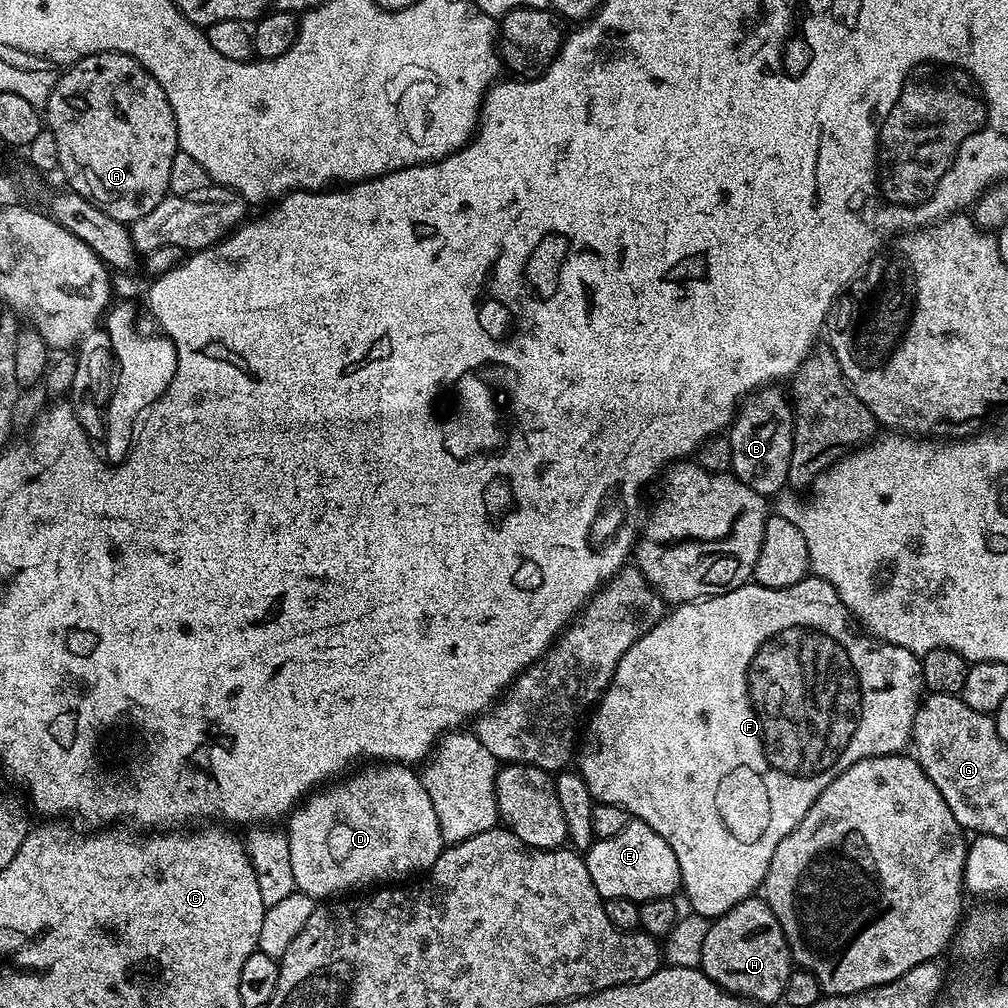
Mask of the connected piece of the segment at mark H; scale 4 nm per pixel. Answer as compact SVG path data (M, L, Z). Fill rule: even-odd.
M749 898L731 908L724 916L715 917L708 925L706 938L700 947L699 969L705 972L719 988L732 993L733 996L749 1002L757 1000L760 1004L779 1001L786 990L786 978L790 978L790 974L794 971L794 961L791 952L788 951L782 926L770 910L768 901L763 898Z

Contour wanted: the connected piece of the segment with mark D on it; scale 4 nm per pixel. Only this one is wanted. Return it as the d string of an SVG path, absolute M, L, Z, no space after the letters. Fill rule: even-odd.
M376 762L356 771L343 782L329 783L311 793L287 817L286 835L295 891L304 892L313 898L336 898L357 890L400 882L408 878L403 876L408 876L411 872L427 873L444 851L446 845L438 826L438 814L434 814L434 802L430 802L430 794L423 779L417 773L415 776L411 767Z

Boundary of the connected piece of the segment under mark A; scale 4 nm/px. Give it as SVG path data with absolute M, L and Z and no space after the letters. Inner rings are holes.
M99 52L93 56L82 58L73 68L63 72L46 105L46 128L47 131L54 134L54 138L58 138L59 171L64 172L65 178L68 179L67 187L82 198L89 200L90 203L98 205L106 214L110 214L110 218L131 225L133 220L150 214L150 210L154 210L154 206L158 206L158 202L162 202L164 197L169 195L170 162L174 162L174 154L180 147L174 110L170 106L162 86L158 86L156 79L134 58L121 52Z

